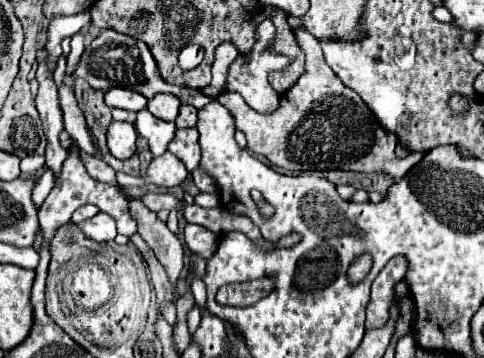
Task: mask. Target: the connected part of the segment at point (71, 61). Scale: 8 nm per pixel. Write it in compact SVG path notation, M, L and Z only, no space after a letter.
M76 33L76 35L72 37L72 41L70 41L70 53L68 53L68 71L66 71L66 75L72 75L72 73L74 73L74 69L76 69L76 65L78 65L78 59L80 59L82 51L84 51L84 35Z

